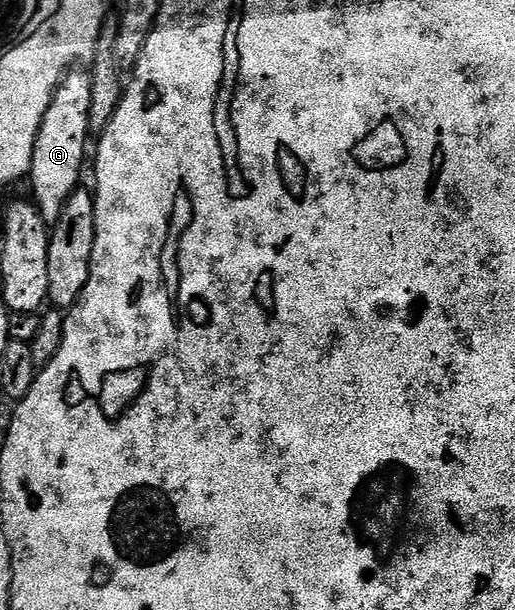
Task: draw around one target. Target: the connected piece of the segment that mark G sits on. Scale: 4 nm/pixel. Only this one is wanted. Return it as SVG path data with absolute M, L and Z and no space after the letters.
M81 71L66 73L53 93L51 107L47 107L47 115L43 115L39 135L35 139L35 151L27 178L27 184L33 188L31 200L51 227L59 219L59 215L63 215L67 199L71 199L71 195L82 184L81 172L85 169L85 148L88 147L91 136L89 112L93 78L88 72L77 72Z

